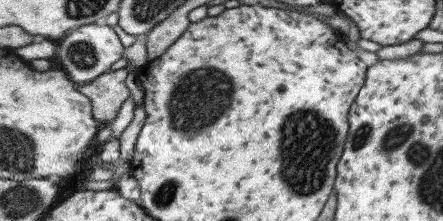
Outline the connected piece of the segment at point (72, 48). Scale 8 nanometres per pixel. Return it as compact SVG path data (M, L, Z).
M97 24L81 25L65 34L56 42L55 55L64 67L68 78L76 84L90 83L98 75L109 71L110 67L123 57L126 47L122 46L113 27Z

